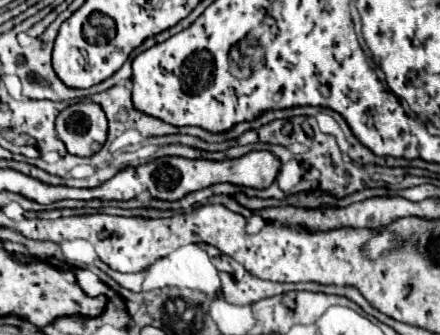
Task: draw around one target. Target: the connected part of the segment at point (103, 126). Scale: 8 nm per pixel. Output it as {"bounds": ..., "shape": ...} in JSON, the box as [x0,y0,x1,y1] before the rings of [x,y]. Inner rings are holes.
{"bounds":[56,100,108,156],"shape":[[[82,100],[58,114],[56,130],[70,154],[92,156],[106,142],[108,120],[96,102]]]}

